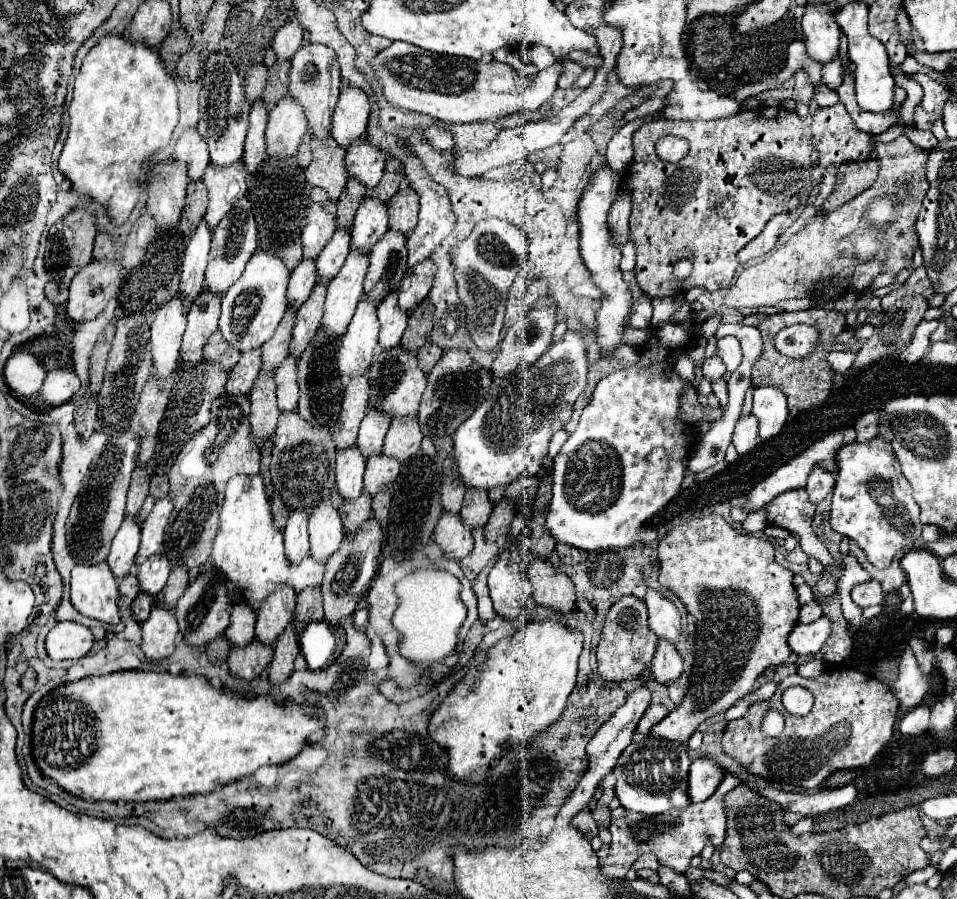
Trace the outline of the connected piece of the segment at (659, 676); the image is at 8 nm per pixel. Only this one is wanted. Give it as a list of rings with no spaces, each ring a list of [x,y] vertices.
[[[659,641],[653,665],[651,665],[651,677],[661,683],[661,685],[669,685],[673,681],[677,681],[683,673],[683,661],[677,653],[675,647],[671,647],[671,643],[663,643]]]

